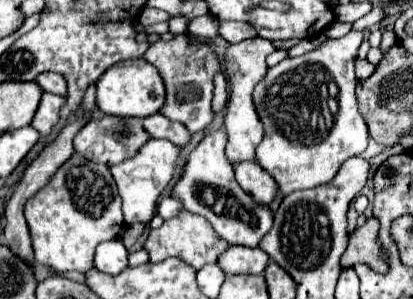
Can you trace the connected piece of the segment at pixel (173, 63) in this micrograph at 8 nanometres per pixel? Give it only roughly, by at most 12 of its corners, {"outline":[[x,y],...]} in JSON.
{"outline":[[186,34],[150,44],[166,86],[160,114],[190,134],[214,120],[212,48]]}

